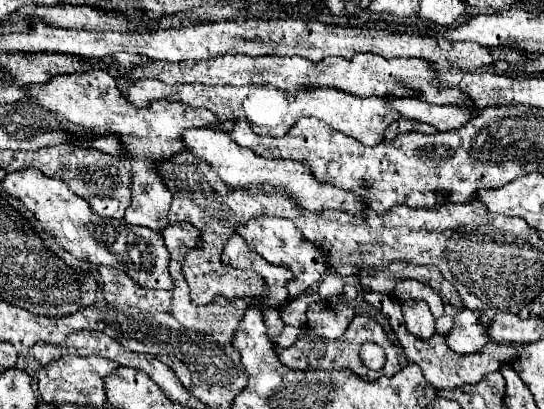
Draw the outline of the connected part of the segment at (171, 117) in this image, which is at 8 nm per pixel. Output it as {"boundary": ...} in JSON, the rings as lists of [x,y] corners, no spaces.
{"boundary":[[[106,70],[58,74],[50,82],[24,86],[22,92],[32,104],[38,104],[48,112],[56,114],[58,118],[68,120],[72,126],[84,126],[86,130],[104,128],[106,132],[116,134],[126,152],[124,162],[130,166],[132,172],[132,202],[124,216],[126,222],[134,226],[146,226],[158,232],[162,232],[170,224],[168,212],[172,198],[168,186],[162,182],[162,176],[158,174],[158,166],[166,162],[166,158],[172,158],[174,154],[182,152],[182,132],[186,128],[208,128],[216,124],[214,114],[170,100],[158,100],[148,104],[146,108],[136,108],[122,98],[120,90],[114,84],[114,78]]]}

